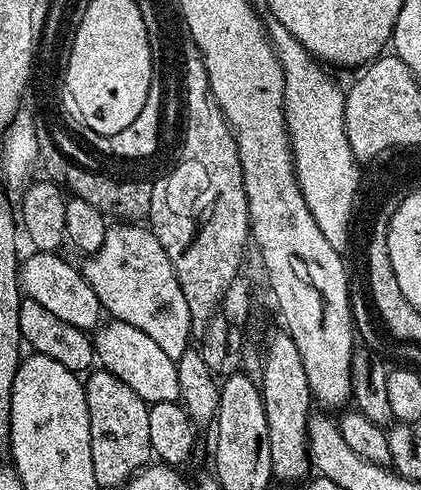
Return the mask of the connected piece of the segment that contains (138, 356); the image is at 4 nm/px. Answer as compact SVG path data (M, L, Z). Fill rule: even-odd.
M111 319L108 322L106 326L101 325L93 337L95 357L99 365L131 386L147 405L176 402L180 396L176 361L138 327L129 326L123 320Z

